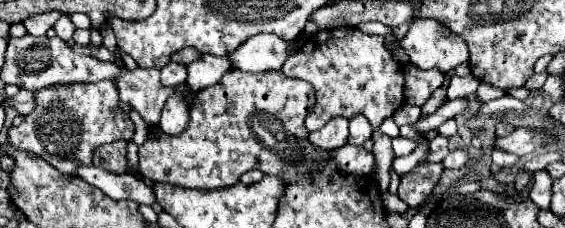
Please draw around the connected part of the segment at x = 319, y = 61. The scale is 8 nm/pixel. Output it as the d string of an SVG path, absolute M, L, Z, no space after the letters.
M358 28L316 32L288 56L282 72L310 82L316 90L316 106L306 118L308 130L322 128L334 116L352 118L354 114L364 114L372 122L372 130L380 130L380 124L404 104L402 64L392 60L382 36L370 36Z

